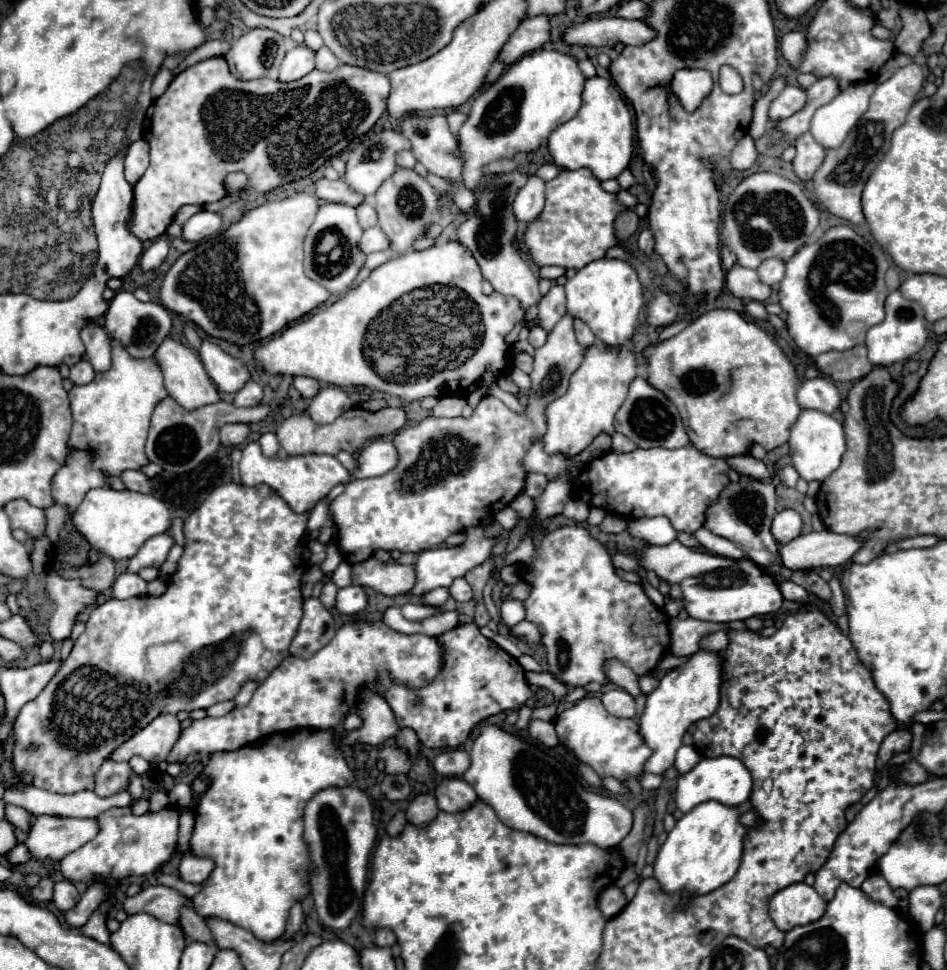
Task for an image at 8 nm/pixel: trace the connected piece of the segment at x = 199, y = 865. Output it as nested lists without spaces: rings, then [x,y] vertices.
[[[187,852],[179,864],[179,876],[185,882],[201,884],[213,870],[213,862],[209,858],[197,858],[193,852]]]

